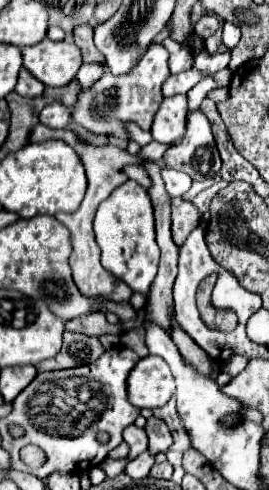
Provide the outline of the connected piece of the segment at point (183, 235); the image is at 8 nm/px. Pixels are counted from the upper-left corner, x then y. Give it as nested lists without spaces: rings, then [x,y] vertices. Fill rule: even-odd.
[[[181,197],[173,199],[171,207],[173,207],[173,215],[171,215],[173,217],[173,221],[171,221],[173,241],[177,247],[183,247],[189,233],[201,223],[201,213],[191,201],[185,201]]]

